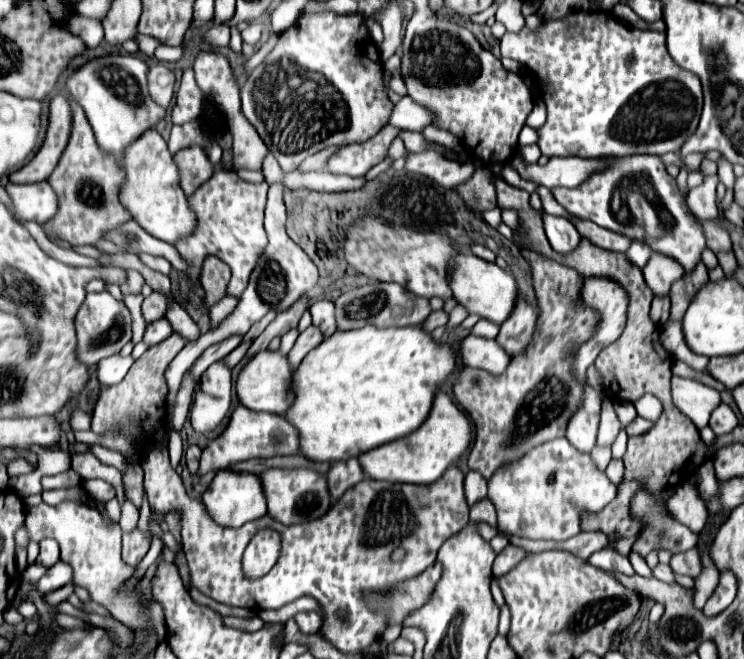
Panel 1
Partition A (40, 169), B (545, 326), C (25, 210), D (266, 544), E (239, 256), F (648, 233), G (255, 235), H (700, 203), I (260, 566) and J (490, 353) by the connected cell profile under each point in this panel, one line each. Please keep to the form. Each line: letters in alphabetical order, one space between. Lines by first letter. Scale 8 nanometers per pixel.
A
B
C
D I
E G
F
H
J

